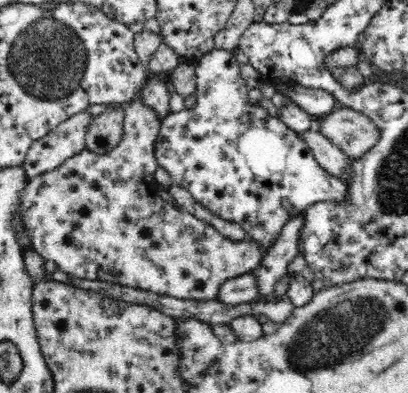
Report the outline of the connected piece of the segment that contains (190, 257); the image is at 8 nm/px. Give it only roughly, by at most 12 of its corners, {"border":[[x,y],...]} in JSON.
{"border":[[161,116],[28,180],[32,247],[71,277],[217,300],[257,242],[157,197]]}

